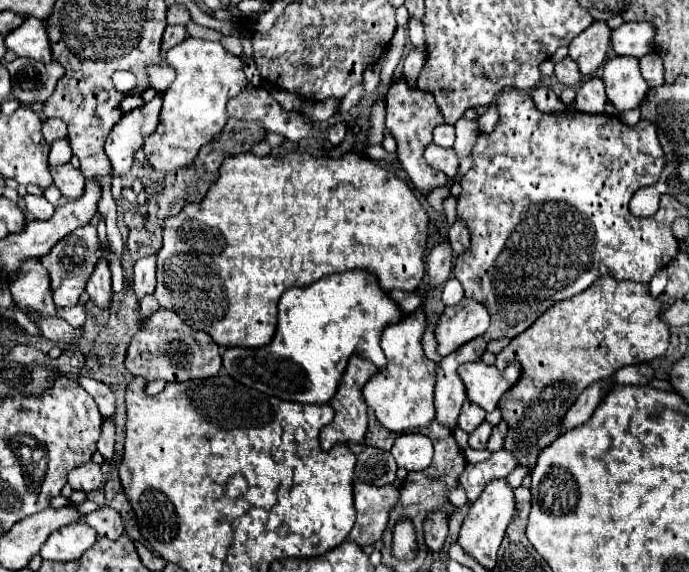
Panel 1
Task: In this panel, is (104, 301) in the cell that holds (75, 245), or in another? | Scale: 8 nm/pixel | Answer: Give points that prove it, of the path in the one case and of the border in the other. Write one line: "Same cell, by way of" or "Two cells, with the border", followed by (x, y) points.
Two cells, with the border (86, 291), (87, 281), (94, 271), (94, 266), (104, 256)

